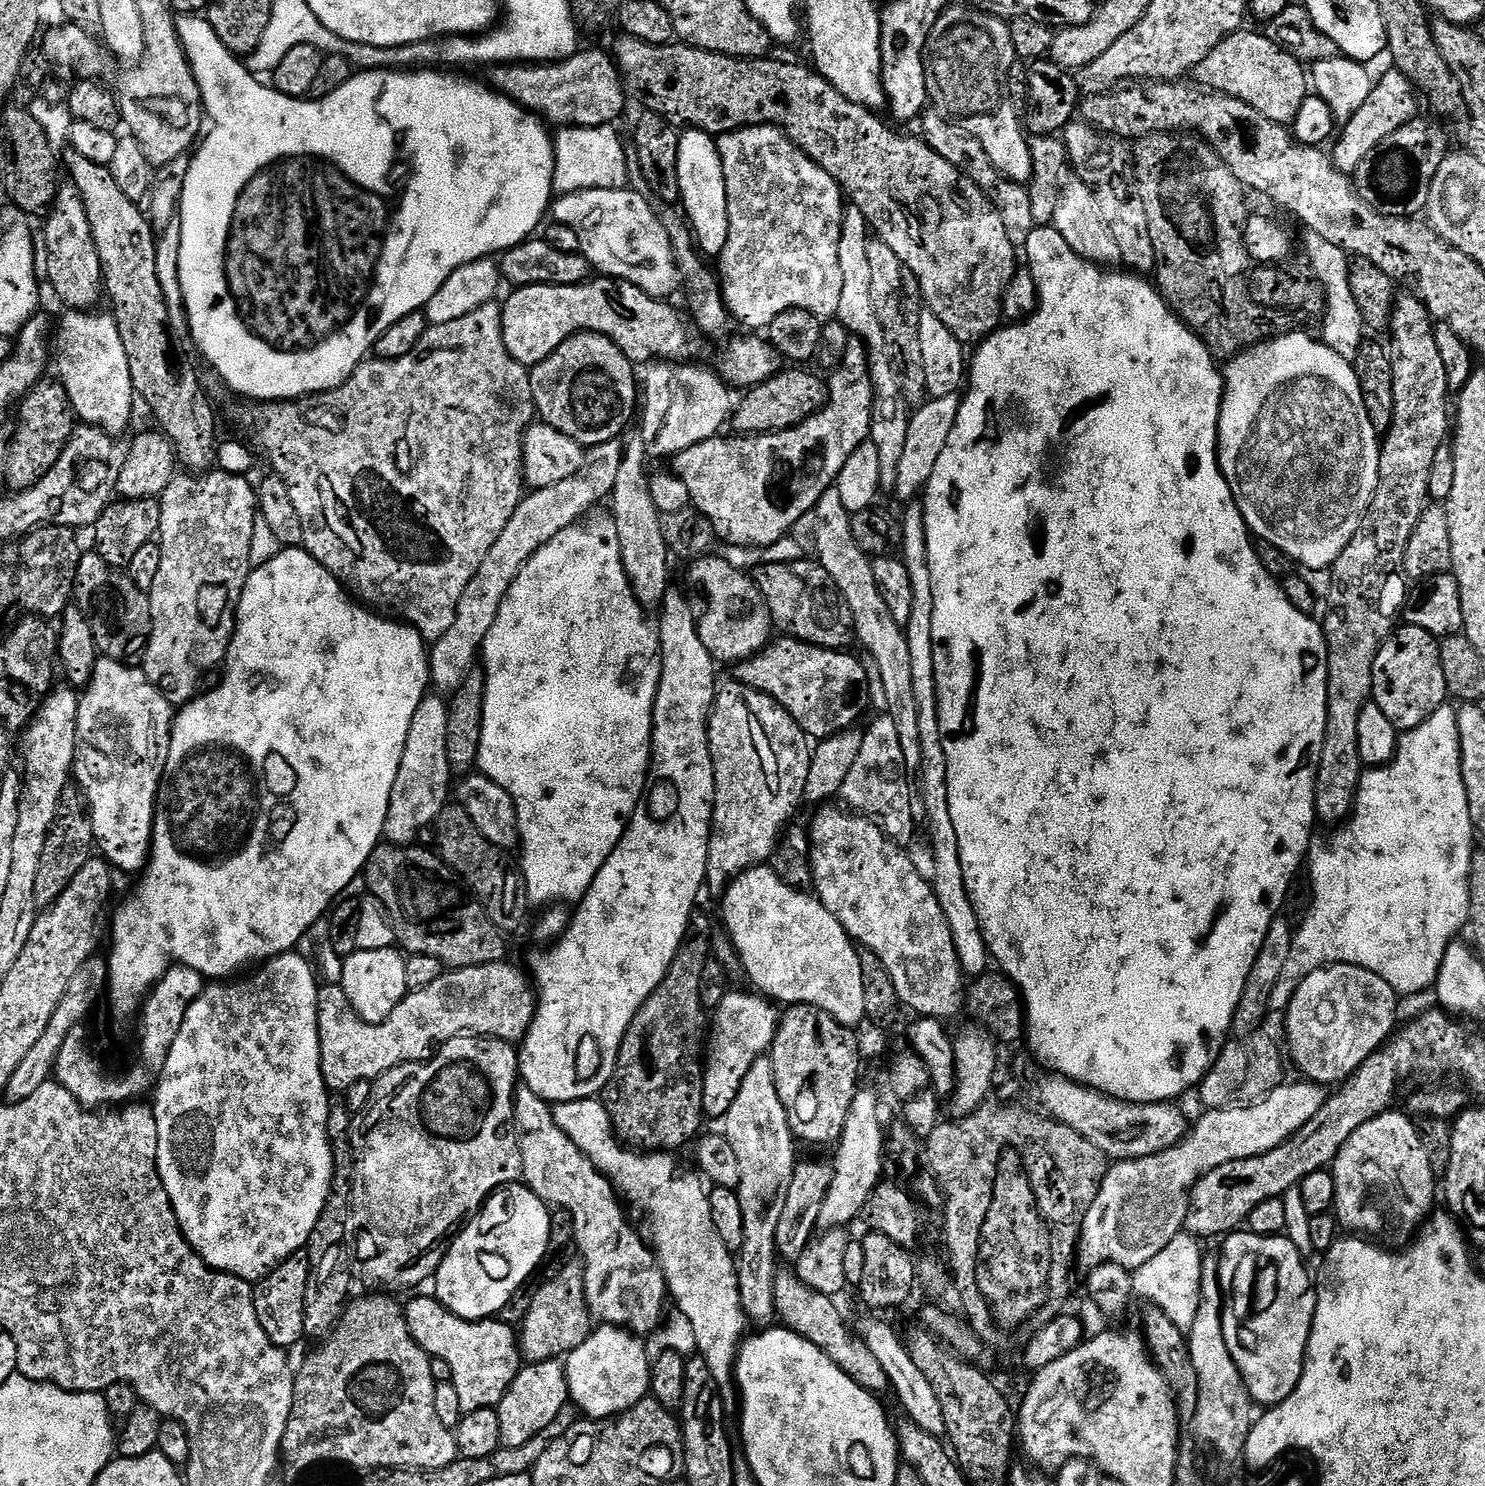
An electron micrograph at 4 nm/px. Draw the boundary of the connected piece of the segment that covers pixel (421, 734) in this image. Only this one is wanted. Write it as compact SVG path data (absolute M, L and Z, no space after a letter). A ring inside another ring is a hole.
M424 699L418 706L410 722L402 747L398 752L398 763L394 768L396 781L391 781L390 791L386 796L384 813L383 839L397 846L412 846L417 843L423 828L428 828L440 812L440 791L448 780L447 736L448 709L445 701ZM404 747L404 749L402 749ZM400 760L400 765L399 764Z

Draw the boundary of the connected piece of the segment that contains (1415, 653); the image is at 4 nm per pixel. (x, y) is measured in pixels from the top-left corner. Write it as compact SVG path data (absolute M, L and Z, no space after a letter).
M1405 623L1376 651L1371 678L1370 700L1390 720L1397 733L1414 730L1449 699L1448 687L1442 674L1440 640L1416 625Z

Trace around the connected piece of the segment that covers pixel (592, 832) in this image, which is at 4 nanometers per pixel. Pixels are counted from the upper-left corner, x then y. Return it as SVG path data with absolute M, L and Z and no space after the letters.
M601 510L593 511L591 514L584 516L582 520L572 524L566 529L562 529L558 535L545 545L542 545L538 551L530 557L523 566L520 572L512 580L508 587L508 592L505 593L503 599L500 601L499 607L496 609L496 617L494 618L493 625L490 626L489 633L486 634L482 647L482 660L484 658L484 700L479 705L479 720L480 720L480 734L479 734L479 747L476 754L476 764L479 770L491 783L498 785L502 790L512 796L512 800L516 809L515 827L518 829L518 838L520 834L520 868L518 864L518 872L522 877L522 892L523 895L528 895L528 900L532 904L544 904L543 906L551 905L559 896L564 896L576 884L576 871L580 868L580 863L583 862L587 856L596 856L604 847L609 847L608 839L611 838L612 832L616 832L625 823L626 818L631 817L632 813L636 811L638 805L642 800L642 790L640 794L640 776L639 772L646 773L650 768L650 745L654 739L652 733L652 722L654 723L653 704L656 701L656 692L660 684L660 669L661 657L658 653L658 639L657 629L652 624L648 625L648 620L644 617L645 609L633 595L633 585L630 583L629 576L624 571L623 562L620 559L620 548L618 540L618 530L616 529L613 517L607 511L600 512Z

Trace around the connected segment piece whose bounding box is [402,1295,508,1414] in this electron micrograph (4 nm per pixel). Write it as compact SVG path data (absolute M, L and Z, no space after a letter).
M416 1296L407 1305L402 1308L403 1327L406 1329L407 1335L411 1336L413 1342L427 1352L433 1361L442 1363L448 1367L448 1372L452 1375L450 1380L451 1391L455 1393L458 1400L459 1411L467 1414L476 1412L479 1408L487 1408L495 1405L498 1400L498 1391L496 1392L496 1372L492 1369L492 1336L496 1340L504 1340L508 1336L508 1332L504 1328L496 1328L492 1332L493 1321L486 1320L463 1320L448 1311L439 1300L428 1296Z

